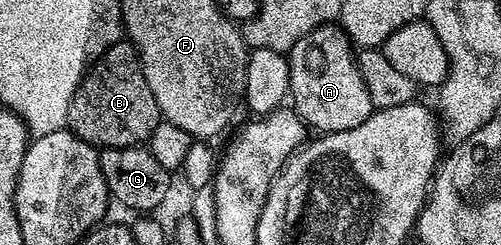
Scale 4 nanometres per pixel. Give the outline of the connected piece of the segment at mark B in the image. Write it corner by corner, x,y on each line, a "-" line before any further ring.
119,42
86,69
76,94
72,94
66,123
69,131
101,150
145,145
161,120
162,112
152,98
152,90
148,90
137,48

